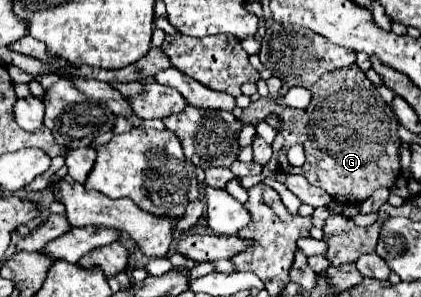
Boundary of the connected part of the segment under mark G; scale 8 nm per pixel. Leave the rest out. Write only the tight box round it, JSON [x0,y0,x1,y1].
[241,64,401,204]

